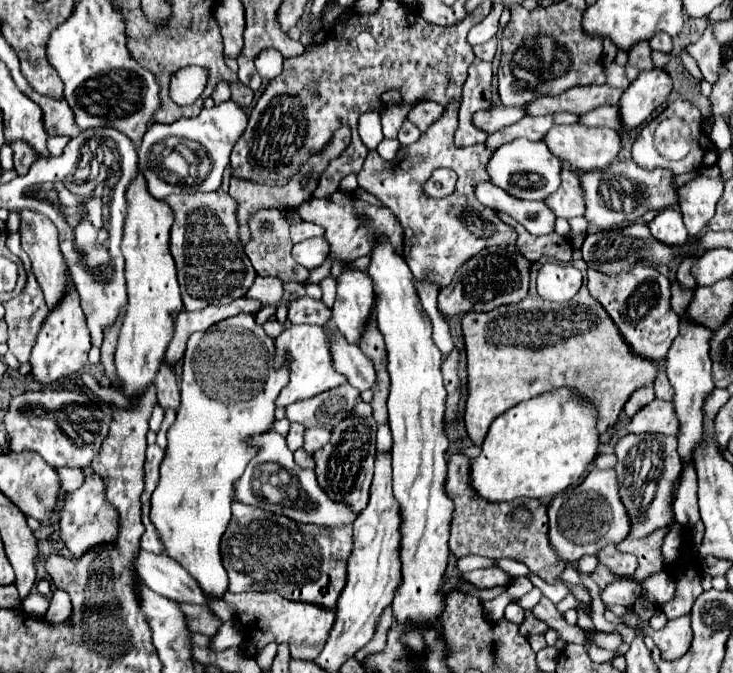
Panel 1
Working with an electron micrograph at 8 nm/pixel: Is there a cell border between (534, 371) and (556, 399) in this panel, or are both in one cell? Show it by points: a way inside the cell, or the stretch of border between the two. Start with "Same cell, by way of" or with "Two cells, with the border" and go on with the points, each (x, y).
Two cells, with the border (512, 407), (535, 396), (540, 396), (545, 392), (568, 388), (580, 392), (582, 397), (590, 400), (595, 408)

